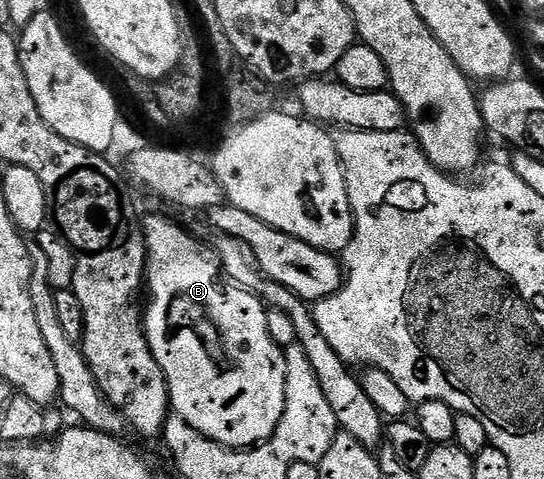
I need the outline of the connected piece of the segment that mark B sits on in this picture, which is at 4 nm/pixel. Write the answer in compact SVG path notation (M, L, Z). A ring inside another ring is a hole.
M149 215L144 216L143 230L145 232L145 254L147 256L147 291L149 287L149 295L153 298L149 303L149 311L147 307L144 312L143 326L151 353L155 357L155 361L159 361L159 369L163 369L165 374L172 410L183 421L187 421L187 425L191 425L191 429L203 433L203 437L207 437L224 447L248 449L267 442L275 433L275 429L283 417L285 398L287 397L287 361L283 348L275 345L275 341L271 341L271 333L267 333L266 304L258 295L252 295L250 291L244 291L241 287L234 287L225 278L221 265L217 262L212 250L208 246L200 247L179 224L172 223L171 220L164 219L161 215Z

